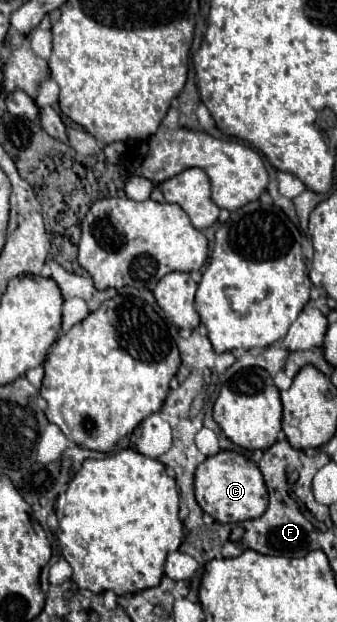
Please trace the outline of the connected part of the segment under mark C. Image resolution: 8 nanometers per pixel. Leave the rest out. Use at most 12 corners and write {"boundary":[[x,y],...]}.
{"boundary":[[219,451],[195,471],[195,499],[219,523],[269,505],[259,467]]}

